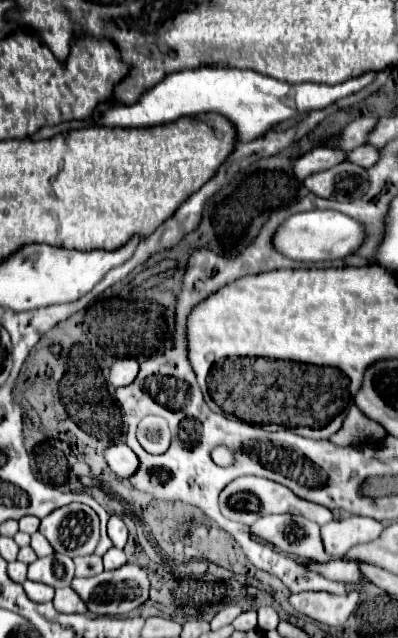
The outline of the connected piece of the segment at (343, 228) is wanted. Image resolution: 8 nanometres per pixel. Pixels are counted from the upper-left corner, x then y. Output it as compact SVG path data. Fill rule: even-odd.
M310 210L290 216L274 236L274 246L292 260L320 262L320 260L338 260L354 254L366 242L366 230L360 222L338 210Z

